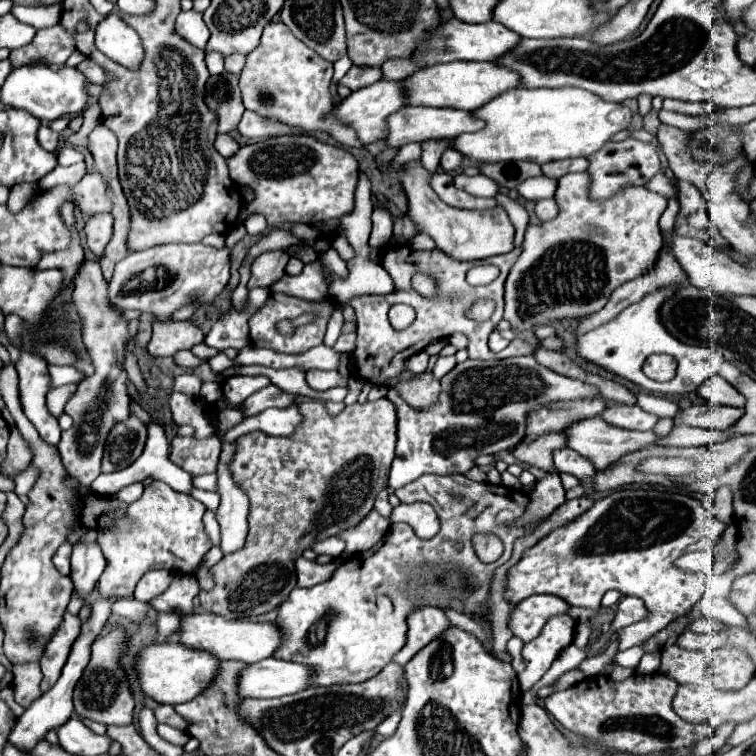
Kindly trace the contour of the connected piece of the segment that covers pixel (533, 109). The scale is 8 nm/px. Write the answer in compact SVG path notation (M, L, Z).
M514 88L486 106L474 110L486 126L474 134L460 134L454 148L478 164L494 164L506 160L528 160L546 164L576 156L540 156L540 154L594 154L610 140L612 134L626 130L632 120L630 108L606 102L580 88Z

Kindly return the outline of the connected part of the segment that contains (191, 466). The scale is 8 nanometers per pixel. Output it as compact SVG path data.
M174 436L170 444L170 460L186 470L190 476L200 476L208 472L216 472L218 454L220 454L220 440L216 436L210 438L188 438L188 436Z

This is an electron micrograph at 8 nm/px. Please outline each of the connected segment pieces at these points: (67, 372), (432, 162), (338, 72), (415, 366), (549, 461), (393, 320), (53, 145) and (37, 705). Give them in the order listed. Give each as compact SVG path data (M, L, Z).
M48 366L48 374L50 374L50 386L62 386L62 384L70 384L70 382L80 382L82 380L82 372L78 372L72 366Z
M450 140L422 142L422 164L424 164L424 168L428 168L430 172L436 172L438 164L440 164L440 156L448 148L450 148Z
M342 56L340 60L336 60L336 62L334 62L334 78L332 78L332 84L330 84L330 92L334 94L334 98L338 98L338 96L336 96L338 82L340 82L340 78L350 70L350 66L352 66L352 62L350 62L350 58L348 58L348 56Z
M418 352L412 356L412 360L408 360L408 368L412 368L412 372L424 372L428 364L428 354L426 352Z
M542 434L534 442L526 442L526 440L518 442L518 446L514 446L514 450L510 452L514 458L518 458L524 464L559 474L553 462L553 452L556 448L564 448L564 446L566 446L564 434Z
M394 304L390 308L390 324L394 328L404 328L408 326L410 322L414 320L414 310L408 308L408 306L402 306L402 304Z
M42 122L40 130L38 130L38 142L40 142L40 146L42 146L44 150L48 150L48 152L58 152L60 134L52 132L50 126L48 126L48 122Z
M100 600L100 602L90 604L90 616L88 616L86 622L82 622L80 634L78 634L78 638L76 638L74 644L72 644L70 656L68 656L68 660L66 660L66 664L64 664L64 668L62 668L62 674L60 674L58 682L56 682L48 692L44 692L40 698L36 698L36 700L26 708L26 712L16 720L16 726L14 726L14 730L10 732L10 738L8 738L8 740L10 740L18 750L28 752L38 740L42 740L42 738L46 736L48 730L52 730L52 728L56 730L58 726L62 726L62 724L72 716L72 710L74 710L74 706L72 706L72 690L74 690L76 682L80 680L80 676L82 676L82 672L84 672L84 668L86 668L86 664L88 664L88 660L90 660L90 646L92 646L92 642L100 636L106 620L108 620L108 616L110 616L110 604L112 604L112 600Z

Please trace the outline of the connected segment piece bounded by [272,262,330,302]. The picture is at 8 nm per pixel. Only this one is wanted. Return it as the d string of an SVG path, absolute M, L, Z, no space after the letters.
M310 262L298 276L284 276L274 286L272 292L294 296L306 302L324 302L328 300L328 286L324 284L322 274L318 272L318 264Z

